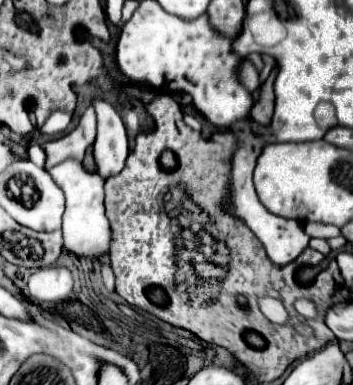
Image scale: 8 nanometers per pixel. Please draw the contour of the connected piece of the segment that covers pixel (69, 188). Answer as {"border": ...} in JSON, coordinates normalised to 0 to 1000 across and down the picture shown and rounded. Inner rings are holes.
{"border":[[[190,410],[173,426],[150,431],[139,442],[144,462],[156,478],[184,499],[184,556],[178,556],[178,618],[184,618],[184,644],[212,655],[218,665],[246,665],[246,670],[280,670],[309,655],[309,571],[297,561],[292,540],[292,462],[275,447],[241,442],[241,431],[212,416]]]}

